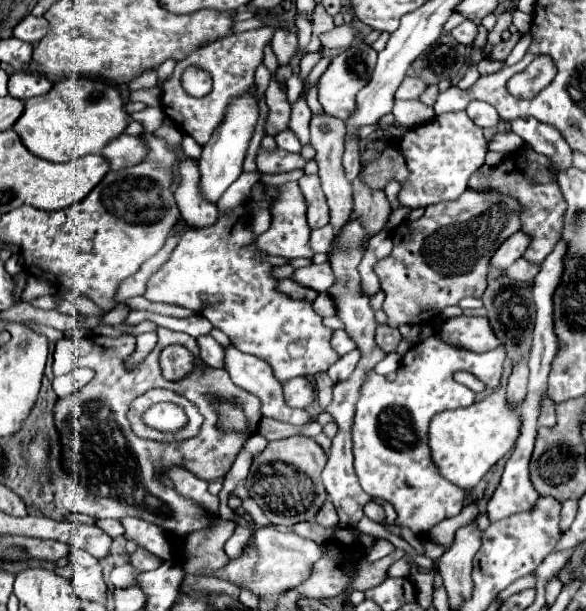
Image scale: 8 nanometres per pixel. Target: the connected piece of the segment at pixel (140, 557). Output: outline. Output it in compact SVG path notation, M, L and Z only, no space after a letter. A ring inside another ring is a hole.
M140 547L136 549L136 553L130 557L130 563L138 569L138 571L152 571L156 569L156 565L160 565L160 559L156 555L148 555L146 551L142 551Z

